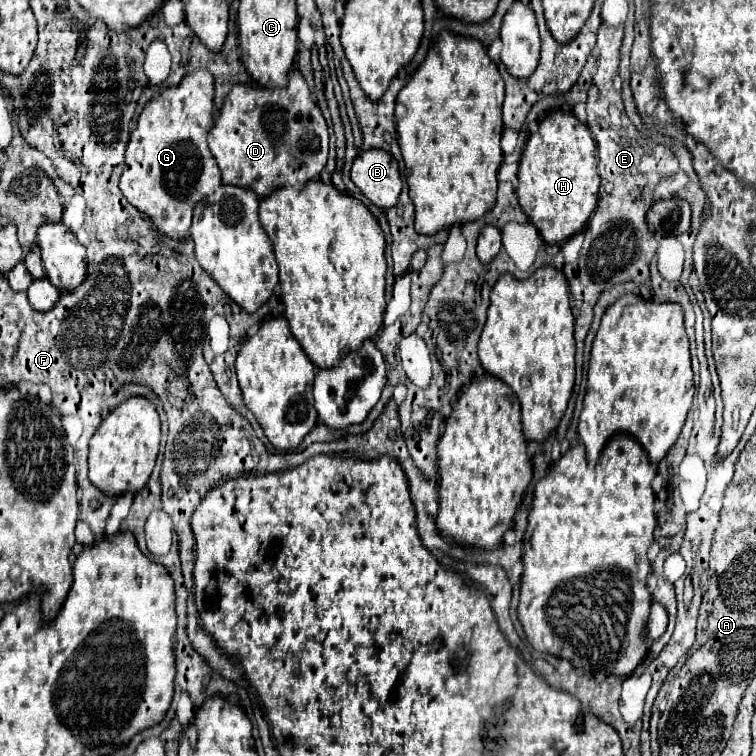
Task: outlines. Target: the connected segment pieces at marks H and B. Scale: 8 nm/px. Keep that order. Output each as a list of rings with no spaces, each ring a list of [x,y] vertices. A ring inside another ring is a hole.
[[[552,113],[548,117],[544,117],[538,123],[538,131],[530,135],[530,139],[526,141],[522,159],[520,159],[520,169],[518,169],[518,203],[522,207],[522,211],[526,213],[528,221],[538,229],[542,241],[546,245],[562,245],[564,241],[568,241],[572,235],[580,233],[592,211],[596,209],[598,203],[598,187],[600,187],[600,177],[596,171],[598,165],[598,153],[596,153],[596,141],[592,139],[592,133],[588,131],[588,127],[584,123],[580,123],[576,119],[576,115],[572,113]]]
[[[384,149],[362,151],[352,165],[352,181],[376,207],[388,209],[396,205],[402,191],[398,161]]]

